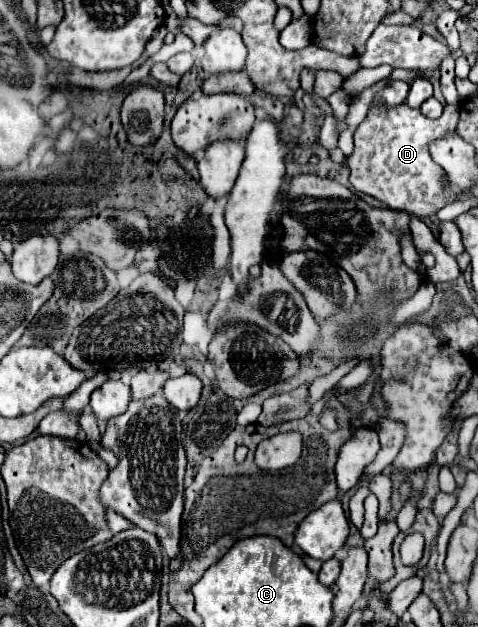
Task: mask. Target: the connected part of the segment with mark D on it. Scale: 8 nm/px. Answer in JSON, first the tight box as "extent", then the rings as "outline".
{"extent":[350,103,458,217],"outline":[[[406,103],[398,107],[388,107],[386,105],[372,105],[368,111],[368,117],[358,125],[354,131],[354,153],[350,155],[350,183],[354,191],[366,193],[382,201],[384,205],[390,205],[390,209],[396,211],[406,211],[414,217],[430,217],[432,213],[440,211],[448,199],[444,193],[444,169],[436,165],[428,153],[428,143],[436,137],[442,137],[446,131],[454,131],[458,123],[458,107],[446,105],[446,111],[442,113],[440,119],[432,121],[420,113],[420,109],[412,109]]]}

